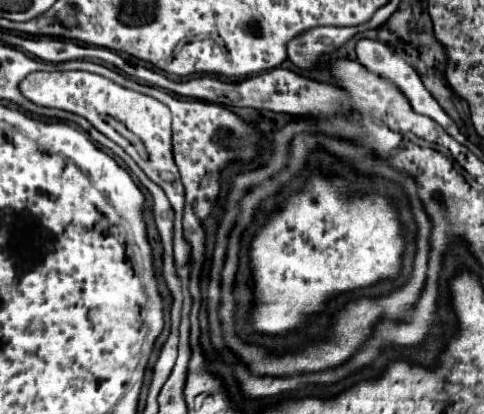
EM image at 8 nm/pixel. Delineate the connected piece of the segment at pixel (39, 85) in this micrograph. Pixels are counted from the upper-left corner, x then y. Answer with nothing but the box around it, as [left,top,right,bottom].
[19,72,185,222]

